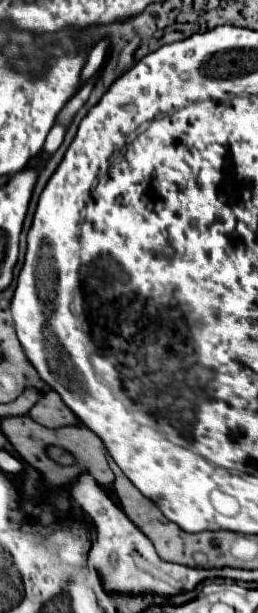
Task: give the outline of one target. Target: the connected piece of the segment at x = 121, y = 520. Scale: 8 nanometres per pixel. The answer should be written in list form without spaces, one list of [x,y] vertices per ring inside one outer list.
[[[84,471],[70,487],[74,501],[92,517],[96,527],[96,541],[90,549],[90,565],[98,569],[104,589],[116,593],[158,593],[158,595],[176,595],[180,591],[192,591],[200,581],[208,579],[208,569],[190,569],[186,565],[166,563],[156,559],[156,551],[142,551],[140,545],[150,545],[150,539],[138,531],[138,527],[124,515],[124,511],[114,505],[114,499],[106,493],[104,487],[96,483],[90,471]]]

